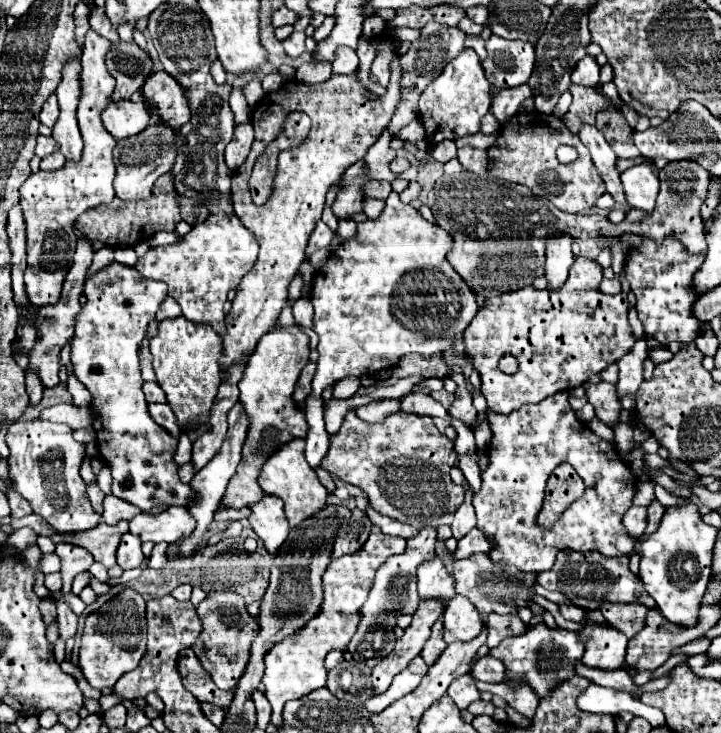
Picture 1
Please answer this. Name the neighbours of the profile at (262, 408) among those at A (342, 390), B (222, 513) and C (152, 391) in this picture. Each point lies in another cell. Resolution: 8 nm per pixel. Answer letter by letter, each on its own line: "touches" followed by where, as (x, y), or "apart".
A: apart
B: touches (233, 508)
C: apart

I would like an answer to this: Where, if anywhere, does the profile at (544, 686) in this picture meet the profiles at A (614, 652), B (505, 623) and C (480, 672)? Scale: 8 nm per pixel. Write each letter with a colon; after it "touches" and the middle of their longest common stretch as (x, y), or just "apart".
A: touches (583, 646)
B: touches (509, 637)
C: touches (500, 662)

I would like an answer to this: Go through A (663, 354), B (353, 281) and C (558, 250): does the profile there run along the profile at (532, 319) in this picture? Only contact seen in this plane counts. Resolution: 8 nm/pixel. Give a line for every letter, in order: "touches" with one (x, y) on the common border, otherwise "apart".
A: apart
B: touches (466, 328)
C: touches (565, 281)

